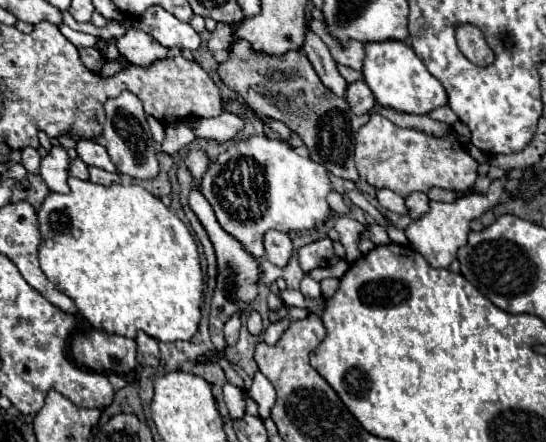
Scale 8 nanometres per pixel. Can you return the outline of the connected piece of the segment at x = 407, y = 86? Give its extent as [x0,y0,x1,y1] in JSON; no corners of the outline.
[362,40,448,114]

